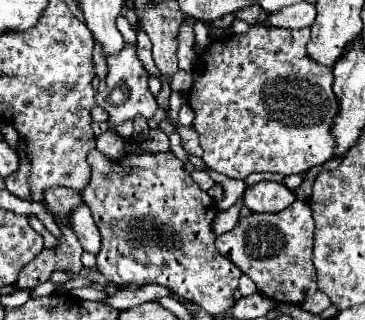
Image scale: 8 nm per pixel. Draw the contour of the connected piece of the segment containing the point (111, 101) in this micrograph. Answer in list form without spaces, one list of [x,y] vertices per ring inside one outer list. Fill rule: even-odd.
[[[124,45],[124,49],[118,55],[108,57],[108,79],[106,79],[106,89],[96,93],[96,105],[102,107],[104,111],[108,111],[108,125],[116,127],[124,121],[132,121],[138,115],[142,115],[144,119],[152,119],[158,111],[158,103],[152,95],[152,91],[148,89],[148,77],[146,77],[146,69],[142,67],[140,59],[136,57],[136,45]]]

